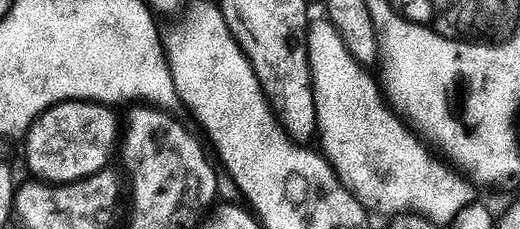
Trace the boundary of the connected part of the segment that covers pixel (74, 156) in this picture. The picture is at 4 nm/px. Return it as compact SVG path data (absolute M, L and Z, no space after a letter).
M70 100L43 112L26 133L24 156L35 179L49 185L78 183L103 173L112 156L116 116L111 107L95 102Z

